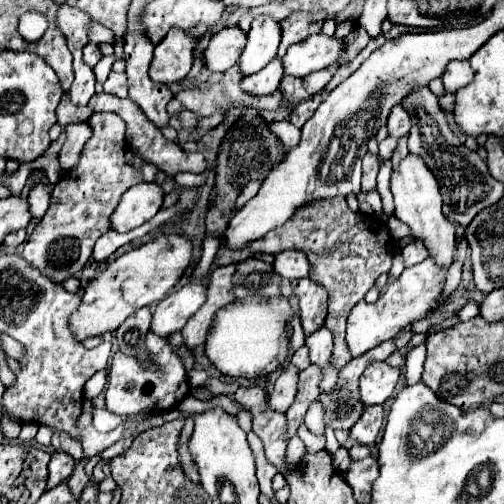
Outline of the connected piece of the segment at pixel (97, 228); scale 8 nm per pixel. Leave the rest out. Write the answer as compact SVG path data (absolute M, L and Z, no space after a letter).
M96 112L92 116L92 120L88 120L88 124L92 126L92 136L84 144L84 152L80 156L80 162L70 170L72 176L62 176L58 180L58 184L54 186L50 208L48 208L46 216L42 218L42 222L34 228L30 240L24 244L24 252L22 252L24 260L28 260L34 268L38 268L48 278L58 280L58 282L64 282L66 278L78 274L88 264L98 236L108 230L108 218L116 210L116 202L120 202L120 196L128 188L132 188L134 184L156 182L156 176L160 174L158 166L154 166L150 160L146 160L144 156L140 156L138 152L134 152L130 148L126 136L124 136L126 124L118 114Z

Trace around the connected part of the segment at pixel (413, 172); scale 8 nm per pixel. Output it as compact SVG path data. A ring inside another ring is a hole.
M408 154L398 164L398 168L392 172L392 178L390 178L390 190L394 196L394 204L396 204L394 216L412 228L412 236L420 238L426 244L430 256L438 264L450 266L454 262L454 254L456 254L454 224L448 222L442 214L440 182L432 174L432 170L426 166L426 162L420 160L418 154Z

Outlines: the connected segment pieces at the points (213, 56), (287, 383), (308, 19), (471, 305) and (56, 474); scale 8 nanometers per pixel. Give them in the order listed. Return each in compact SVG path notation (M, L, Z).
M238 26L222 28L210 38L204 50L206 68L210 72L226 72L230 66L238 62L244 44L246 44L246 34Z
M286 364L284 366L284 372L280 374L280 378L274 384L274 392L268 396L270 408L274 408L278 412L286 412L288 410L288 406L292 404L292 400L296 396L298 374L300 374L300 370L294 364Z
M294 12L292 16L284 18L280 22L282 40L280 40L280 46L278 46L278 56L284 56L284 52L286 52L286 48L290 44L302 42L308 36L318 34L320 28L322 28L322 24L324 24L324 20L326 20L326 14L324 12L314 12L314 14Z
M466 302L466 306L458 312L458 322L466 322L466 320L470 320L470 318L474 318L474 316L478 316L478 304L476 302Z
M54 452L52 460L48 464L48 472L50 472L50 476L48 476L48 490L58 486L58 484L62 484L64 480L68 480L72 470L74 470L72 456L68 456L64 452Z

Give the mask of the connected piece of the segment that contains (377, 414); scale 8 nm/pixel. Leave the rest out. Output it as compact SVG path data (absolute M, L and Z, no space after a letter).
M370 406L364 410L364 414L360 416L360 420L354 424L354 428L350 430L350 438L356 440L358 444L364 446L372 446L378 438L380 426L382 426L382 406Z

